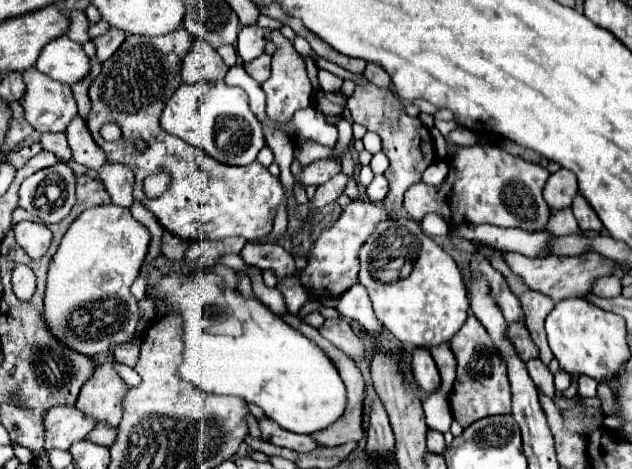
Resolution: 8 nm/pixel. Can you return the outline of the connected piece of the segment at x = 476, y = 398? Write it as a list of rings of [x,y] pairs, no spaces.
[[[469,312],[467,322],[457,332],[457,336],[449,342],[451,352],[457,360],[457,378],[453,390],[449,394],[449,406],[453,418],[467,428],[475,420],[493,414],[511,414],[511,390],[507,380],[507,364],[499,354],[499,348],[489,338],[487,330],[477,322],[477,318]]]

